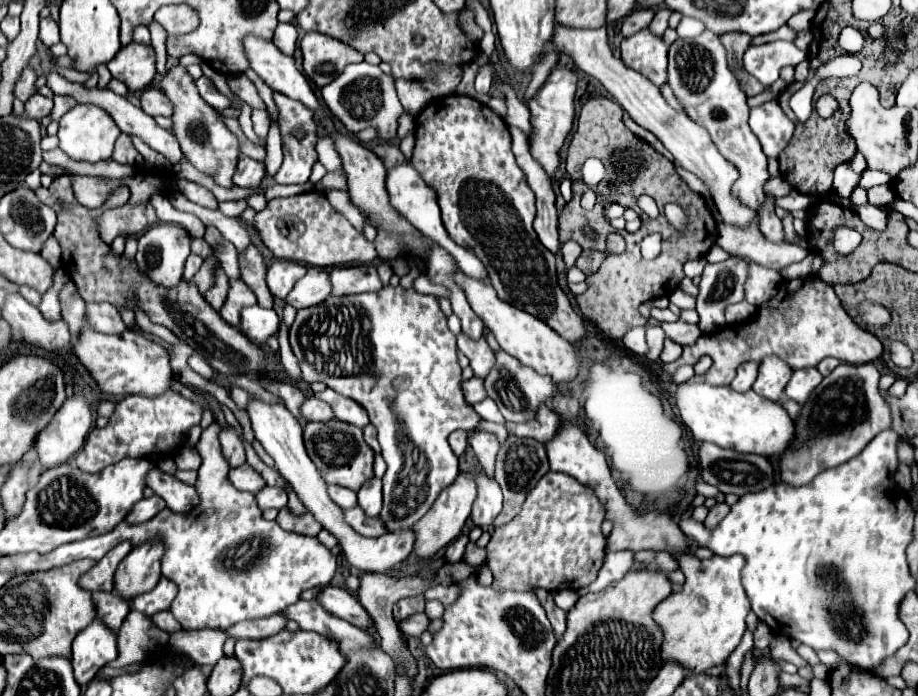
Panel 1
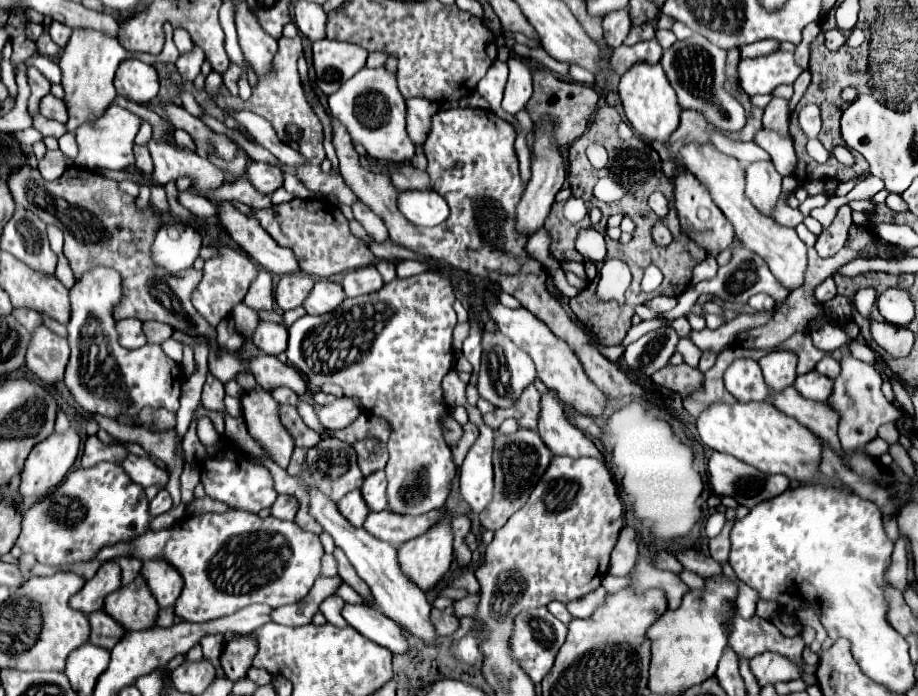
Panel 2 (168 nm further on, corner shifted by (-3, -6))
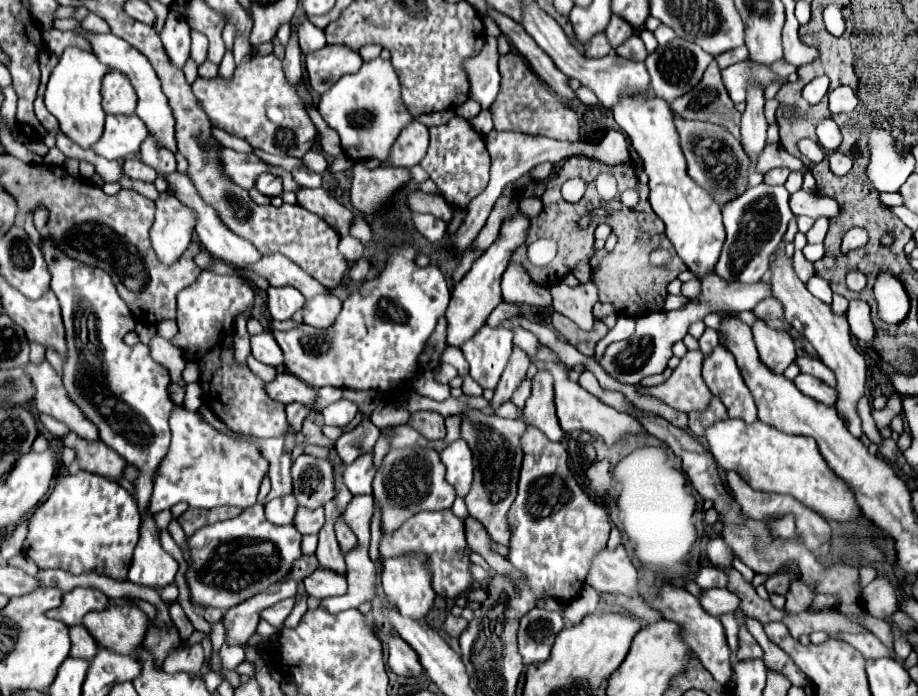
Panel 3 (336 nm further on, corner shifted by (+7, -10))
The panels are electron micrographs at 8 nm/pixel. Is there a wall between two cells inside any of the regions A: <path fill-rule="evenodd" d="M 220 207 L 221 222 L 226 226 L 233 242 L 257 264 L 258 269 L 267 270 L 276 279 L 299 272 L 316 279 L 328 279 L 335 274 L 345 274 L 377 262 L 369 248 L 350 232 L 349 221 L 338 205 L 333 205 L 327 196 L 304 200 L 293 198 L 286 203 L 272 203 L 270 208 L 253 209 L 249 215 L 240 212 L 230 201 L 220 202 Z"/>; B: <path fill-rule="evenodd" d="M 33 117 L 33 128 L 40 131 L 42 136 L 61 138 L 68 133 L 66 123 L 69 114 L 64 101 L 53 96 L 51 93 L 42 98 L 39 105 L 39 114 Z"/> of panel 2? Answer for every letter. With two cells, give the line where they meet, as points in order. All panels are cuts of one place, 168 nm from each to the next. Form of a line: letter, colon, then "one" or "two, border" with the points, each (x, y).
A: two, border (248, 216), (252, 216), (271, 237), (281, 245), (286, 245), (293, 252), (300, 271)
B: two, border (39, 114), (41, 113), (46, 117), (65, 123)

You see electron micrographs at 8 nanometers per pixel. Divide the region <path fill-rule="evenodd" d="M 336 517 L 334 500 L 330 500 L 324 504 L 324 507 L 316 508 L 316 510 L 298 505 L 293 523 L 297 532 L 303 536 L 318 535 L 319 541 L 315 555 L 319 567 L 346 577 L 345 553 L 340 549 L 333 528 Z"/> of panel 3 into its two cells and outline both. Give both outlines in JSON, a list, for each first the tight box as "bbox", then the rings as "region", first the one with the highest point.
[{"bbox":[316,500,346,577],"region":[[[334,500],[328,501],[324,504],[326,523],[318,533],[318,545],[316,549],[316,558],[319,567],[326,568],[326,570],[337,575],[346,577],[346,563],[344,562],[345,553],[340,549],[337,542],[335,529],[333,524],[337,517],[336,507],[334,507]]]},{"bbox":[293,505,326,536],"region":[[[298,505],[293,523],[297,532],[300,532],[303,536],[318,535],[320,529],[326,523],[325,510],[323,507],[312,510]]]}]

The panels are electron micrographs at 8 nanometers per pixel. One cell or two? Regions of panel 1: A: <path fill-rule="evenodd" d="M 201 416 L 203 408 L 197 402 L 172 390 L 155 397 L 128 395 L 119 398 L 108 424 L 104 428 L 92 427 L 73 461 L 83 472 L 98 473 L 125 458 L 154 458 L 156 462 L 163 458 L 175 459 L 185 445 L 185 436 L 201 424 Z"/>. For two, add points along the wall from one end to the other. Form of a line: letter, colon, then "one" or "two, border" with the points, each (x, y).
A: one

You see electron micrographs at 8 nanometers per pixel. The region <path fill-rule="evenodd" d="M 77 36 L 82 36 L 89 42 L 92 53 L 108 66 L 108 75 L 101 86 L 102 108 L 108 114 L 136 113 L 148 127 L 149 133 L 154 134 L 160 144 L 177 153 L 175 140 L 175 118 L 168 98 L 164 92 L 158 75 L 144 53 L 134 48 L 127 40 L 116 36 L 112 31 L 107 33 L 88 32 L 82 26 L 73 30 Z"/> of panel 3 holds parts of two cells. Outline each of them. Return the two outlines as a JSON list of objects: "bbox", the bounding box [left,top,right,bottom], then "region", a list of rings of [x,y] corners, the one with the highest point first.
[{"bbox":[73,26,177,153],"region":[[[78,26],[73,31],[77,36],[82,36],[89,42],[92,53],[102,61],[102,64],[106,64],[109,70],[120,70],[125,76],[128,76],[128,80],[130,80],[134,91],[138,95],[135,113],[144,121],[149,133],[154,134],[160,144],[172,150],[173,153],[177,153],[175,118],[172,108],[169,106],[168,98],[165,98],[165,94],[162,92],[160,80],[148,57],[144,56],[144,53],[137,50],[137,48],[134,48],[133,44],[129,44],[127,40],[116,36],[112,31],[107,33],[88,32],[82,26]]]},{"bbox":[101,70,138,114],"region":[[[109,70],[101,86],[102,108],[108,114],[133,114],[138,95],[128,76],[120,70]]]}]

